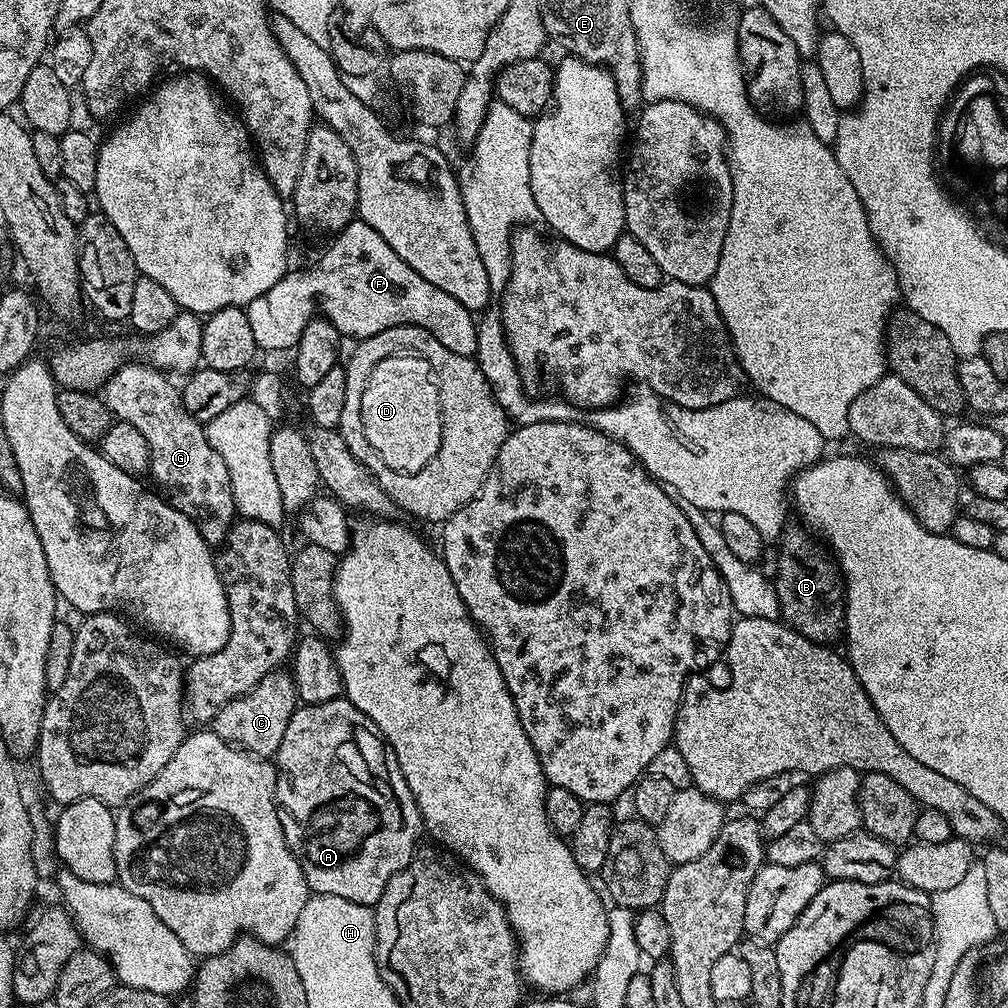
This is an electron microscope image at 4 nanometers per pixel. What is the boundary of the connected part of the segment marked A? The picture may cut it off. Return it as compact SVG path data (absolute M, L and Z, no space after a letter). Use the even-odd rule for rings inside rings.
M339 698L336 700L322 702L321 704L304 704L297 707L286 726L286 732L282 737L282 744L274 757L274 767L276 770L276 802L280 809L280 821L286 842L290 850L298 858L302 866L302 874L306 878L309 889L318 896L337 896L346 898L350 902L375 906L382 898L390 878L398 874L410 862L410 858L416 852L420 832L422 836L422 821L420 819L420 808L416 805L414 794L406 782L406 778L400 769L398 758L394 750L388 745L387 740L380 735L378 726L358 710L348 699Z

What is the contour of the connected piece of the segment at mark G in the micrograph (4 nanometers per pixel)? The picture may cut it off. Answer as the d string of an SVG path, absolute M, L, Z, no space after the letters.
M126 362L104 383L102 399L116 420L130 422L130 426L134 426L142 433L142 438L146 438L146 446L150 446L150 476L156 479L155 487L164 499L174 510L194 522L198 534L202 534L209 546L219 546L223 544L238 516L230 486L230 470L226 470L226 462L222 462L222 454L218 454L218 450L210 446L205 425L194 419L184 408L181 389L177 385L175 388L167 378L169 379L161 369L150 364Z

